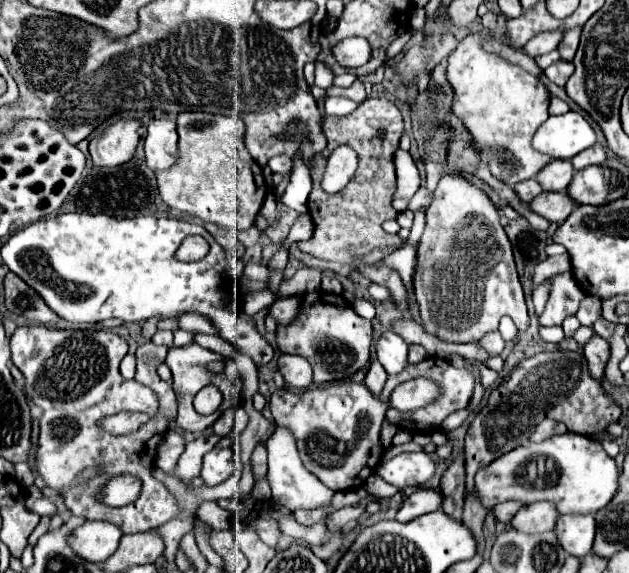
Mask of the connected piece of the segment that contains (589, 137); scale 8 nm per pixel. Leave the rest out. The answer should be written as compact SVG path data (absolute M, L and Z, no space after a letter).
M571 110L561 116L549 116L535 132L533 148L555 160L569 160L595 142L597 134L591 124L579 112Z

